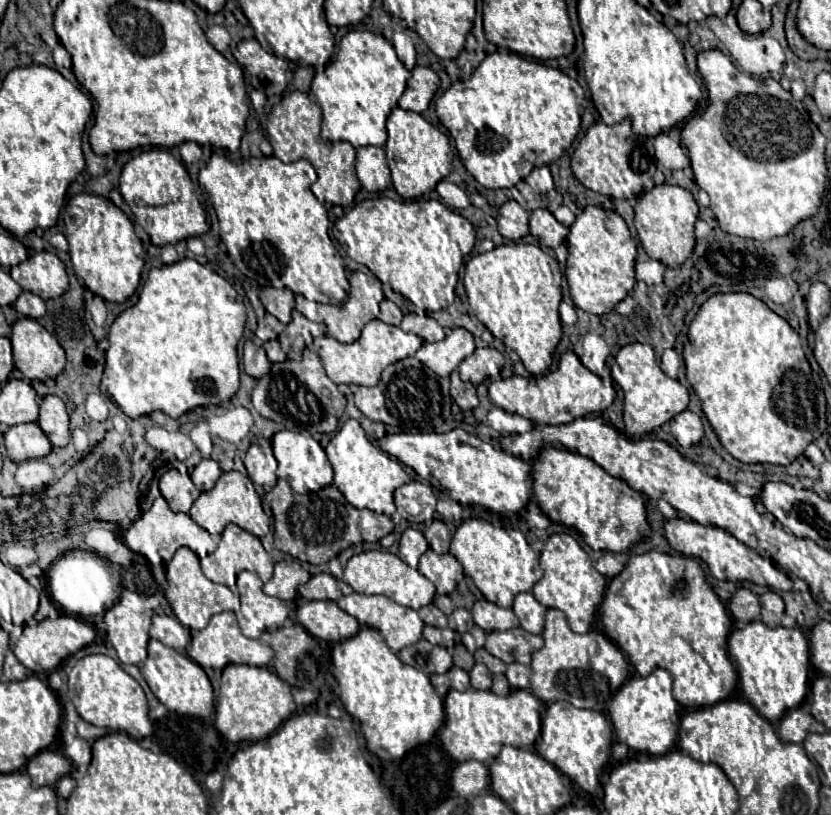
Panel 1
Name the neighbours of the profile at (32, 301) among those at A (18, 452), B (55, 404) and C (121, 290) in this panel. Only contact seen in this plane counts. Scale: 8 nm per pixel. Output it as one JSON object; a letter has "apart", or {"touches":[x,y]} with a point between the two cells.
{"A":"apart","B":"apart","C":"apart"}

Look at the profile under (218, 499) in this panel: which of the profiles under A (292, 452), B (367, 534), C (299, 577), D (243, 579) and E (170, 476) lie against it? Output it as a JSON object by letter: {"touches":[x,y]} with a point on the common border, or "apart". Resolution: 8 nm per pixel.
{"A":"apart","B":{"touches":[266,513]},"C":"apart","D":"apart","E":{"touches":[193,502]}}

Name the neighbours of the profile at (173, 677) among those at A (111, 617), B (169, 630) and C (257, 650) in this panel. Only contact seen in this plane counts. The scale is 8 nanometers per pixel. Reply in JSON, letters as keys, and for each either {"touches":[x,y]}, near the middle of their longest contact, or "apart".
{"A":{"touches":[146,649]},"B":{"touches":[167,646]},"C":{"touches":[195,662]}}

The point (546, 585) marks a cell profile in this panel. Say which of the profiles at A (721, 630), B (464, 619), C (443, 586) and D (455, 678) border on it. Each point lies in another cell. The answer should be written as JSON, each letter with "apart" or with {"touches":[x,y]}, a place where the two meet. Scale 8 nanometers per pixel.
{"A":{"touches":[603,596]},"B":"apart","C":"apart","D":"apart"}

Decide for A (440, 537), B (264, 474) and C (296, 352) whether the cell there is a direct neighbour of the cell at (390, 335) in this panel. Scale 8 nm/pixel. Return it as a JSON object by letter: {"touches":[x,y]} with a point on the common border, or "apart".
{"A":"apart","B":"apart","C":{"touches":[317,336]}}

